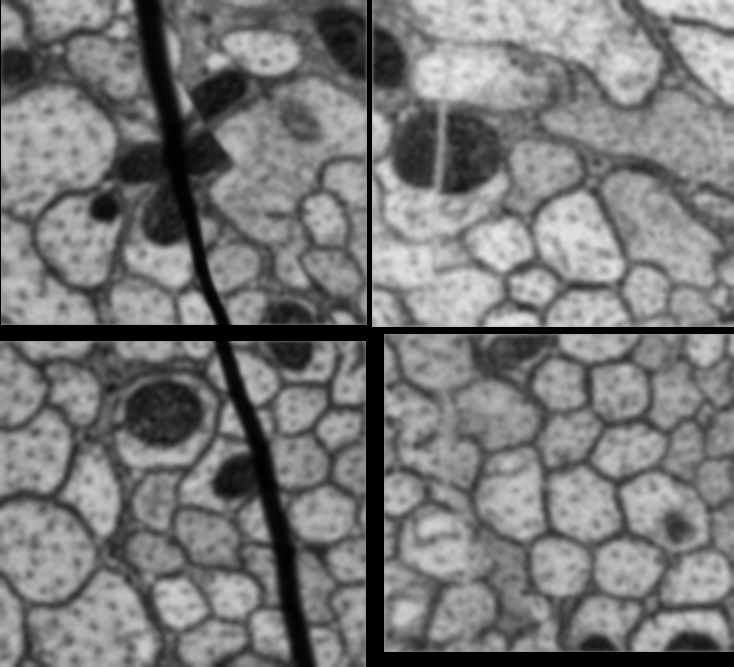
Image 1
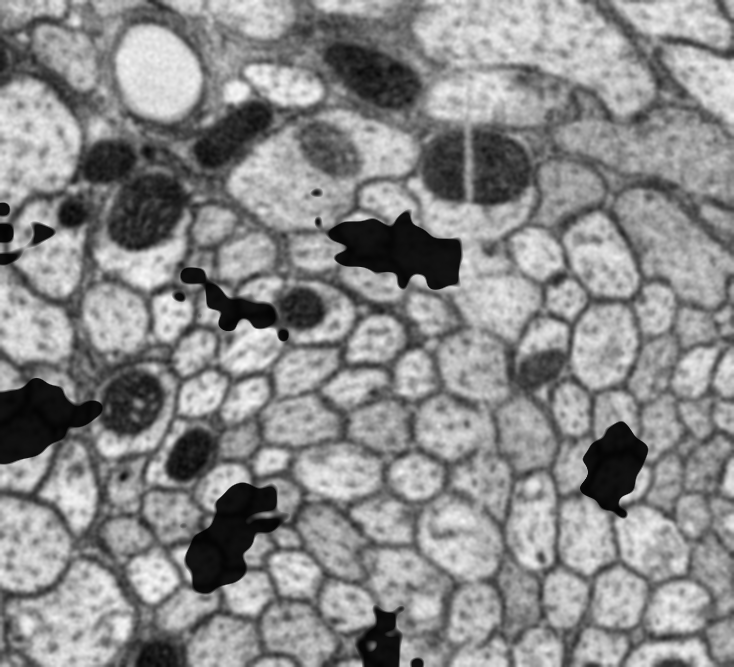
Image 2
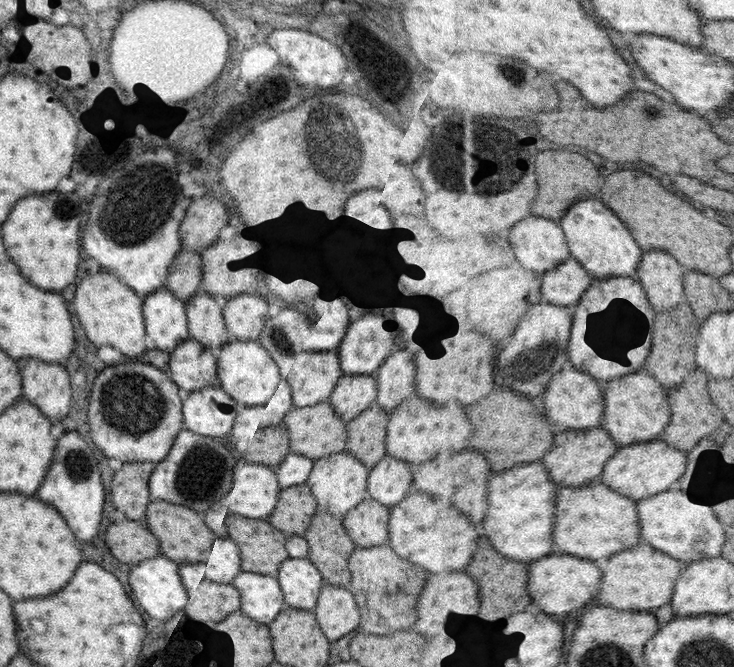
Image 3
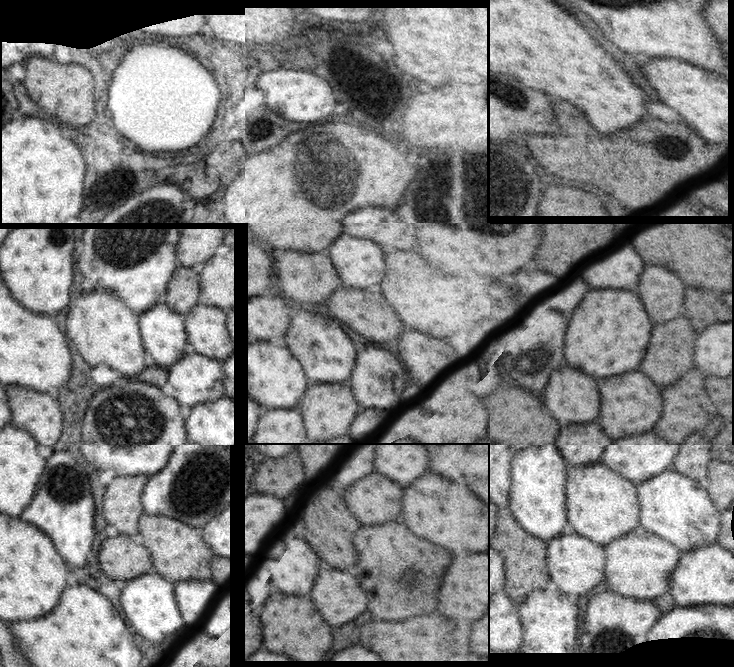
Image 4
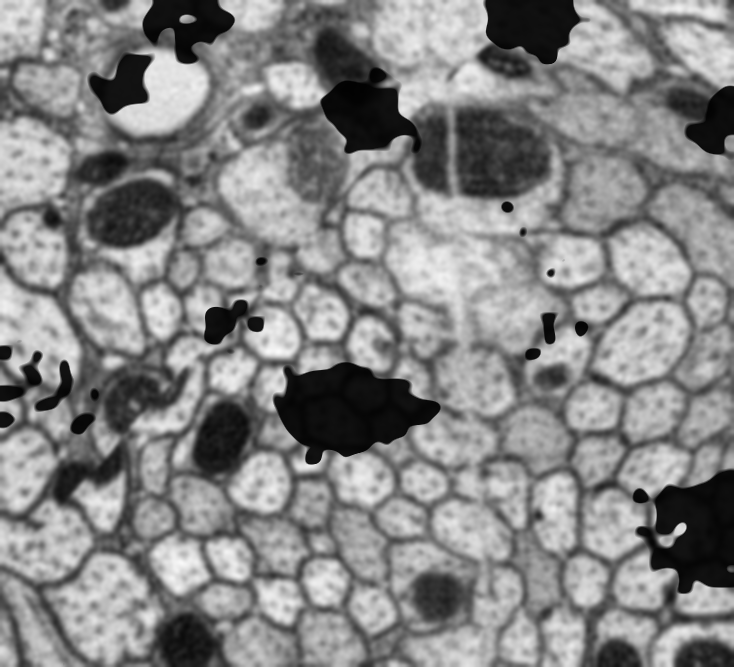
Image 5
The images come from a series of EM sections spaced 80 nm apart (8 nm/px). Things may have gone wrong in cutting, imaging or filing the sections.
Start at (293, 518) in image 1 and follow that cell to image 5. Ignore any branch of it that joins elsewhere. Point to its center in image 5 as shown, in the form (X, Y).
(358, 478)

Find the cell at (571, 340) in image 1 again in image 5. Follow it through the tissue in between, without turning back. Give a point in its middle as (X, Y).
(642, 347)

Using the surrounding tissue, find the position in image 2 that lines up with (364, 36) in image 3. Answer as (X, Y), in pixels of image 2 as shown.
(348, 53)

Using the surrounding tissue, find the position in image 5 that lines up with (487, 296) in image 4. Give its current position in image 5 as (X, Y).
(486, 260)

